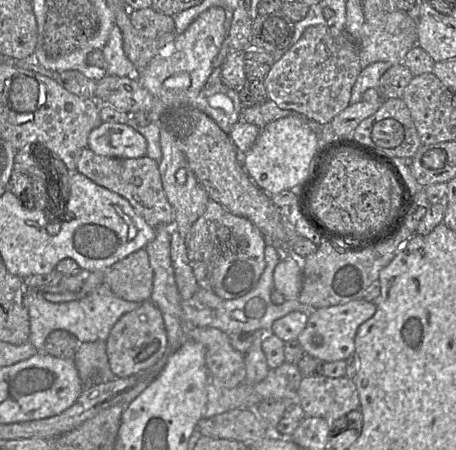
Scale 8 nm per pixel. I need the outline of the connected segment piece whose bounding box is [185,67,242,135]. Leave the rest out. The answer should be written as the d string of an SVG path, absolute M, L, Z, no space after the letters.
M221 67L213 68L196 98L185 106L205 113L229 135L232 127L241 119L242 105L238 90L223 82Z

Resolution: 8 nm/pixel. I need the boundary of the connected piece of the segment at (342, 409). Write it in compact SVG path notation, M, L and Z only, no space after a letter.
M322 374L303 377L297 394L306 417L320 417L329 423L360 408L357 387L346 376L330 378Z

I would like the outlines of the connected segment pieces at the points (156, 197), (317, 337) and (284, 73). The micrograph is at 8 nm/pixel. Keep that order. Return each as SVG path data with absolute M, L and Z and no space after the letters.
M85 148L78 161L76 171L94 183L109 189L125 198L134 211L152 228L158 226L174 226L175 213L167 200L162 187L159 163L143 156L139 158L112 158L95 154Z
M364 299L317 308L308 315L306 326L296 340L305 354L315 357L324 363L346 360L355 353L355 336L358 327L370 319L375 314L376 309L377 305Z
M309 26L300 39L272 65L264 78L268 99L280 109L292 110L311 124L326 124L350 105L352 87L360 74L359 42L344 30Z

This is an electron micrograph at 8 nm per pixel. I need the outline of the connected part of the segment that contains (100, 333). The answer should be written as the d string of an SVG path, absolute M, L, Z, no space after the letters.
M103 284L79 300L62 303L49 302L38 291L26 287L24 299L29 316L28 342L39 352L44 352L45 339L54 330L65 330L72 333L80 344L106 341L115 323L124 314L141 305L139 302L127 301L118 297Z

